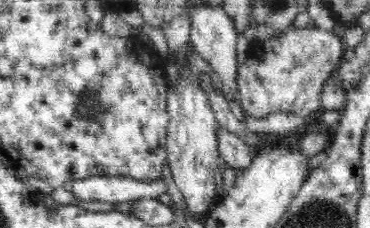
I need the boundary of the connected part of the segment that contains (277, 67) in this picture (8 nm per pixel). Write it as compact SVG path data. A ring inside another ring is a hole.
M309 25L306 28L288 28L272 39L255 40L250 45L246 59L237 67L237 87L239 103L246 116L254 118L277 112L289 112L303 118L321 109L320 102L323 86L331 72L342 60L346 45L337 30L325 31Z

